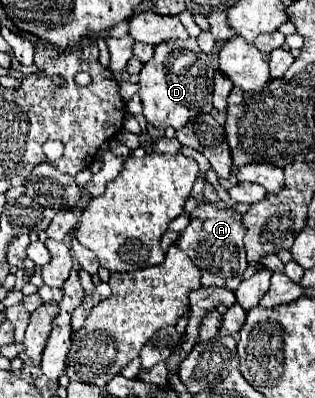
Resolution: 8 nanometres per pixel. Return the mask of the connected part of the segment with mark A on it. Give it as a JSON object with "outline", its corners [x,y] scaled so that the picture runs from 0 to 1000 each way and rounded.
{"outline":[[[648,505],[654,515],[629,515],[622,530],[610,530],[610,550],[603,550],[603,565],[571,585],[571,601],[559,606],[559,616],[571,626],[584,626],[584,636],[629,666],[629,676],[641,681],[641,721],[711,721],[711,711],[730,701],[730,696],[762,696],[787,661],[781,661],[781,641],[775,641],[775,570],[768,570],[768,540],[756,530],[743,530],[737,520],[724,525],[692,525],[679,510],[660,515],[660,505]]]}

